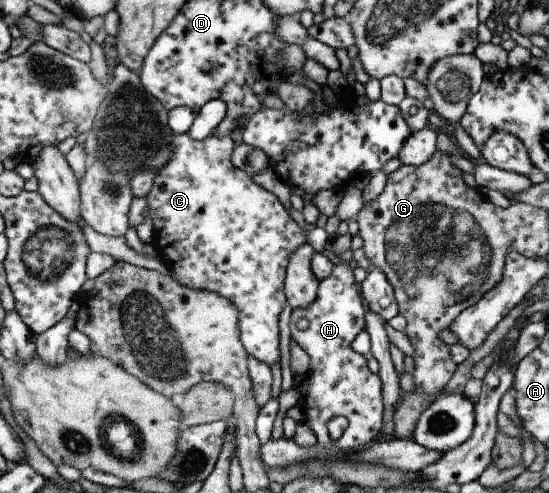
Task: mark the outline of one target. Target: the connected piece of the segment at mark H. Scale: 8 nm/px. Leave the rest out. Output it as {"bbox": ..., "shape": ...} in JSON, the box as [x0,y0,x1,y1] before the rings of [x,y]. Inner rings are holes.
{"bbox":[290,261,384,452],"shape":[[[347,261],[334,265],[334,270],[328,278],[319,280],[318,296],[316,300],[306,306],[292,311],[290,316],[291,338],[301,346],[310,356],[310,366],[305,372],[308,382],[308,392],[302,395],[299,403],[306,404],[306,420],[316,434],[318,443],[324,448],[330,448],[332,439],[328,433],[328,420],[334,416],[344,416],[348,420],[348,428],[336,441],[336,446],[344,452],[360,451],[362,448],[372,445],[379,438],[382,428],[382,416],[384,416],[384,401],[382,400],[382,379],[370,371],[364,355],[352,349],[352,341],[366,326],[366,304],[359,289],[359,282],[354,277],[354,271]]]}

